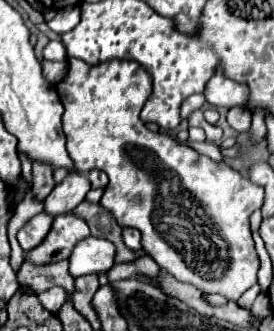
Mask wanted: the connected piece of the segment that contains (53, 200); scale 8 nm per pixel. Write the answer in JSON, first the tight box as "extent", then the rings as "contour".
{"extent":[44,172,90,216],"contour":[[[70,172],[44,200],[44,210],[52,216],[72,212],[88,194],[90,180],[80,172]]]}

